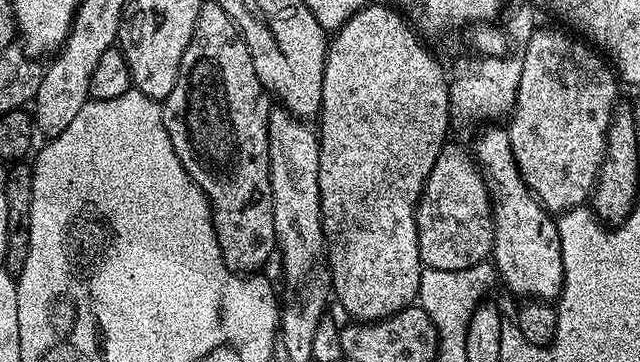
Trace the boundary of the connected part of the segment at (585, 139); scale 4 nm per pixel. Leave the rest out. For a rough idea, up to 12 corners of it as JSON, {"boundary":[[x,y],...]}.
{"boundary":[[534,28],[507,121],[554,215],[590,200],[619,81],[584,40]]}

